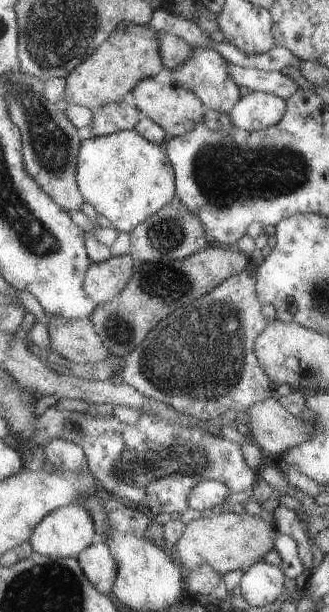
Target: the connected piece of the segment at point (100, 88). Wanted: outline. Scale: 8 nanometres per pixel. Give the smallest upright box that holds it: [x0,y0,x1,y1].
[65,22,164,113]

